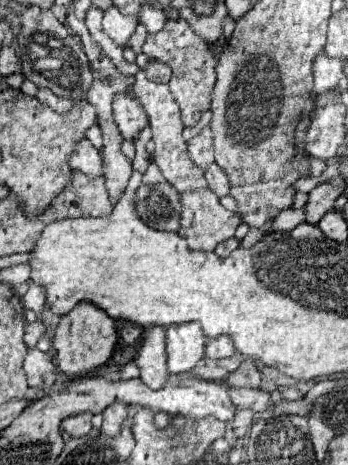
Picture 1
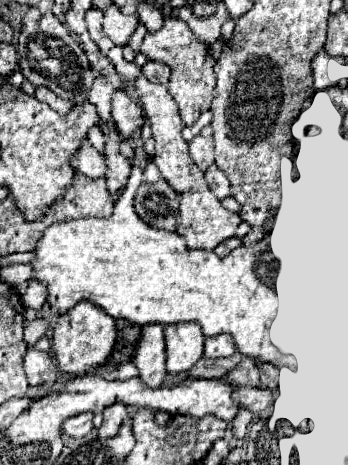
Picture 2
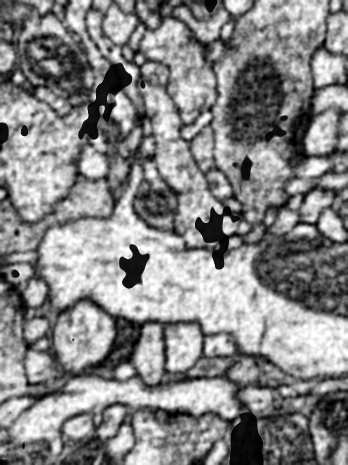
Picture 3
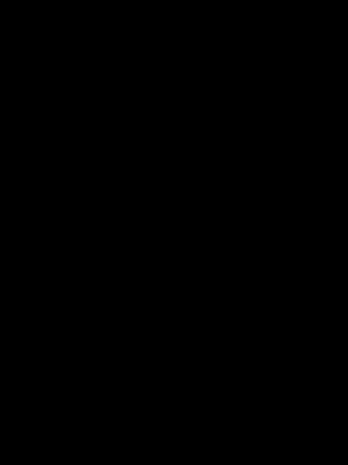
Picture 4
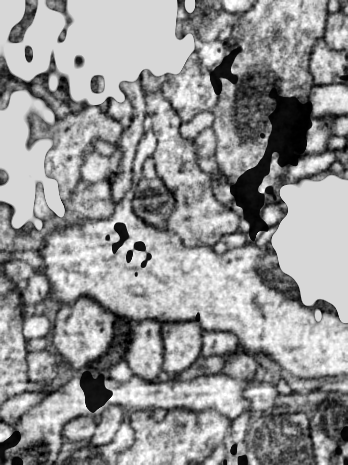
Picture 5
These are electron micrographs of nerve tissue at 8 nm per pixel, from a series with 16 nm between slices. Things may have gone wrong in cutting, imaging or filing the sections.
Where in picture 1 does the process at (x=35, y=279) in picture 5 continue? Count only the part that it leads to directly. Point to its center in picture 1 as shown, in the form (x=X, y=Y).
(x=34, y=299)

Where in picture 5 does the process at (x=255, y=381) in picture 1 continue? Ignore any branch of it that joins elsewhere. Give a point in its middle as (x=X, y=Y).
(x=240, y=367)

